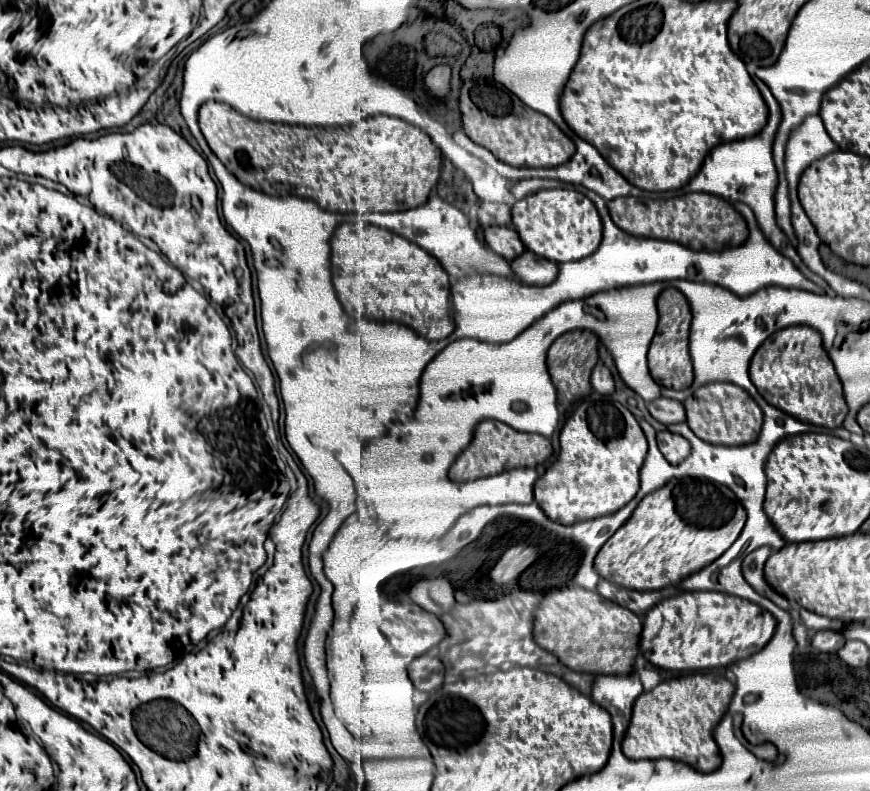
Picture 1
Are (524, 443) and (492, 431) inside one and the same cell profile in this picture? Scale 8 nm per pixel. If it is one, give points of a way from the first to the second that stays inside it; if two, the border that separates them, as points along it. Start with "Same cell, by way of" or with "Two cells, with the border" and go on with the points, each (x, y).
Same cell, by way of (509, 440)

